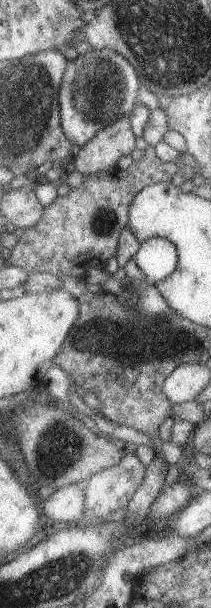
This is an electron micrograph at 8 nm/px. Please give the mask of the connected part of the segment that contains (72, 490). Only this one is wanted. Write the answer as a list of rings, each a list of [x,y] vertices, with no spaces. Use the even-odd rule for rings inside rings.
[[[90,479],[58,489],[58,493],[54,493],[54,497],[50,497],[48,503],[44,505],[46,515],[52,517],[54,521],[64,521],[68,525],[72,521],[80,523],[86,513],[88,485],[90,485]]]

